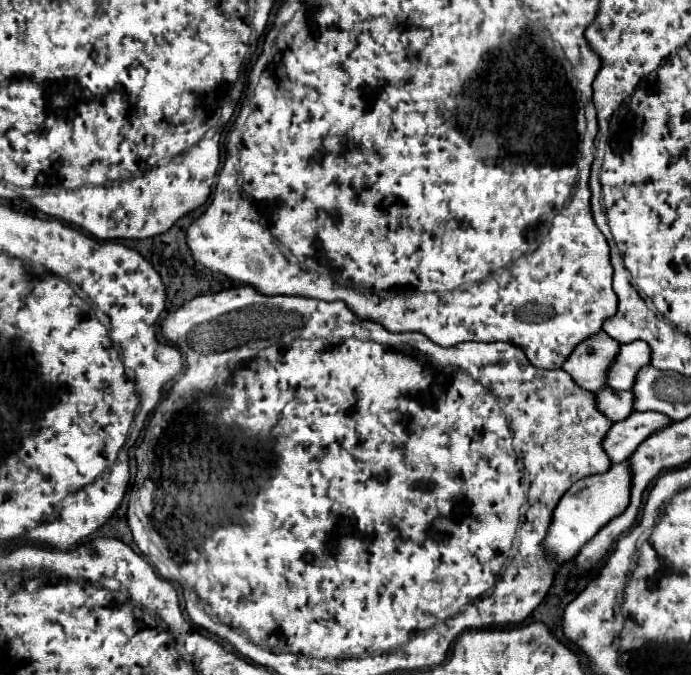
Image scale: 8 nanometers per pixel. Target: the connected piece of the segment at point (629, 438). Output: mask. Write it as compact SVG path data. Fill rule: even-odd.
M634 411L630 417L626 417L620 423L612 425L612 431L608 431L608 437L604 437L604 451L608 457L612 457L612 463L626 461L632 451L648 437L648 433L654 433L672 421L660 413L652 411Z

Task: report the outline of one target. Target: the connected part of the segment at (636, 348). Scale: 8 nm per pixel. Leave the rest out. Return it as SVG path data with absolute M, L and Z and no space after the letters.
M632 341L628 345L620 345L612 367L608 367L606 385L612 389L632 389L636 373L644 365L650 365L648 343Z

